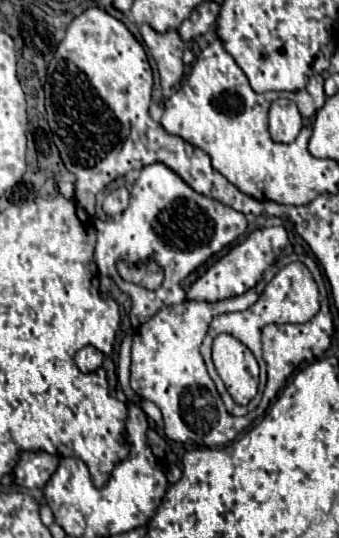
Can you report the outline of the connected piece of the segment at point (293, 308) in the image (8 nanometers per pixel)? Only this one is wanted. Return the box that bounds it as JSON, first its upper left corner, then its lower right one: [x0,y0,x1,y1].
[201,263,319,395]

